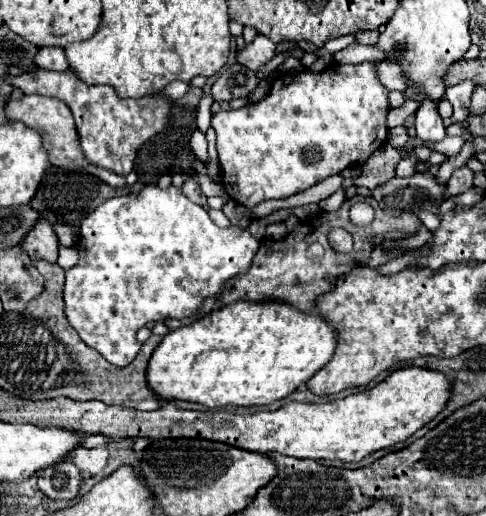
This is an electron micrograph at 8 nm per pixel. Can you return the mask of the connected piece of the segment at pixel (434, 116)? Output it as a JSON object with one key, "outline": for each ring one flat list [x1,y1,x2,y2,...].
{"outline":[[424,98,418,112,416,112,416,132,418,138,422,140,430,140,430,142,438,142,446,136,442,118,438,114,438,108,432,100]]}

